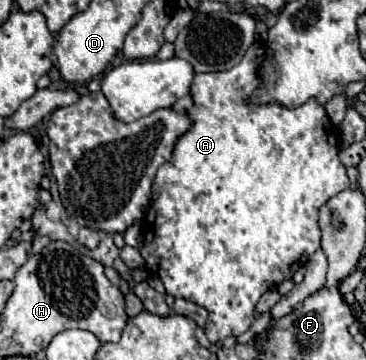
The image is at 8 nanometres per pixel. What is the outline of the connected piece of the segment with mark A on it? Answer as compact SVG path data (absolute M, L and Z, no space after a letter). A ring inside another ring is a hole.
M256 41L244 55L244 59L228 71L214 71L214 73L200 73L194 77L192 87L190 87L190 97L192 97L192 107L186 111L188 117L192 119L190 129L176 141L174 151L170 161L166 161L154 179L152 185L152 201L148 205L148 211L144 215L144 247L142 247L142 257L146 259L146 267L158 275L166 287L166 293L174 297L188 299L196 305L202 305L208 311L208 323L206 323L206 337L212 343L224 341L228 337L238 337L242 335L254 321L254 307L260 299L262 293L268 289L280 285L286 279L292 279L292 275L306 263L306 259L320 247L320 229L316 221L318 207L332 197L332 193L340 193L340 189L348 189L350 179L346 175L344 165L338 159L338 129L330 123L324 105L320 105L316 99L310 99L302 103L296 109L282 107L278 103L254 103L252 93L262 85L260 79L260 65L266 57L266 43Z

